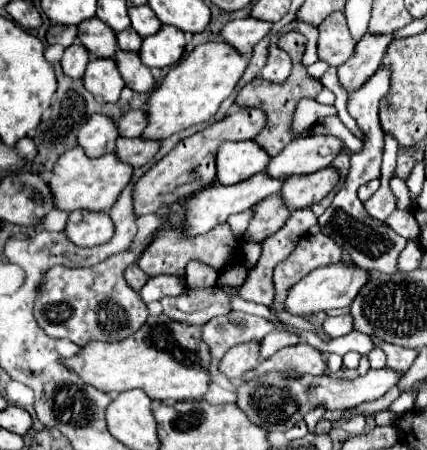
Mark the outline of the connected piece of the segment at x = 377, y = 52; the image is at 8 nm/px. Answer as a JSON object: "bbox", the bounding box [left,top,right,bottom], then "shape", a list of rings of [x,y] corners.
{"bbox":[338,35,392,91],"shape":[[[366,35],[358,45],[356,45],[356,55],[348,59],[348,63],[338,67],[338,79],[340,85],[348,91],[356,91],[360,83],[368,81],[372,73],[378,71],[380,61],[386,53],[386,47],[390,45],[392,35]]]}

